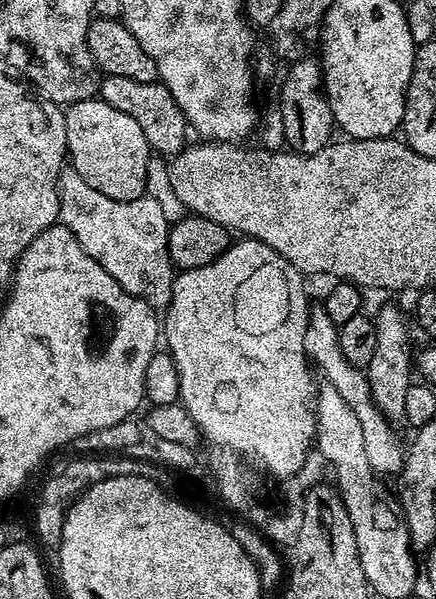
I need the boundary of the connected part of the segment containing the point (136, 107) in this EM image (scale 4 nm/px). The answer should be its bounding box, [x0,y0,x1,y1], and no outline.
[100,76,187,158]

